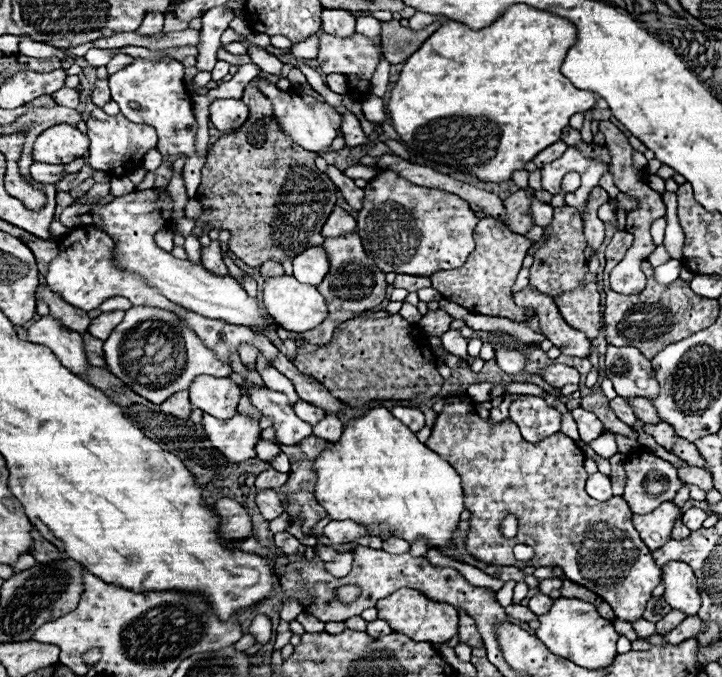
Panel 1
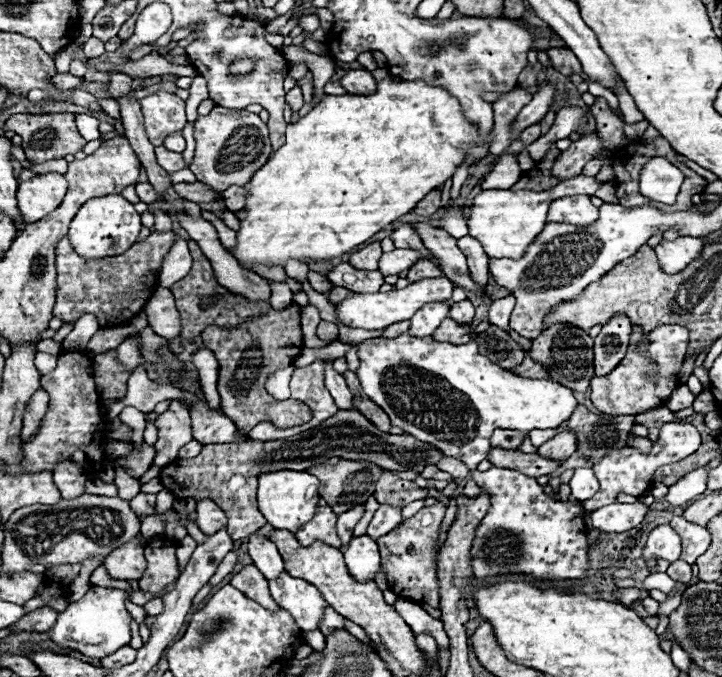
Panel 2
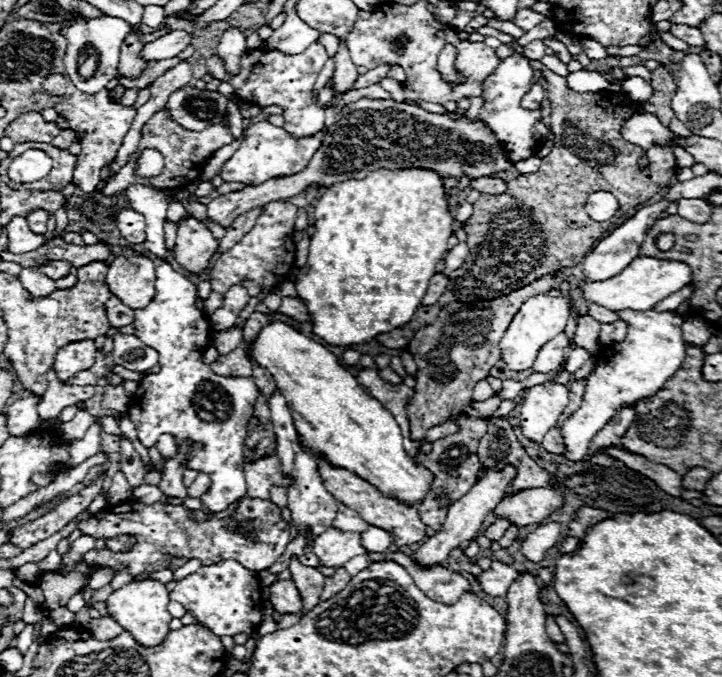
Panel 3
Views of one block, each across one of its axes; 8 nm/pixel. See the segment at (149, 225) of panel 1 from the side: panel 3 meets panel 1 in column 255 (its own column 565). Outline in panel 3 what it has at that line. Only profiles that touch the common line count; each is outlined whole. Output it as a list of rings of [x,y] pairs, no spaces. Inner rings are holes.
[[[544,292],[526,300],[500,340],[500,354],[502,354],[500,360],[506,362],[506,366],[514,372],[532,368],[538,350],[556,334],[564,332],[568,316],[570,316],[570,304],[564,296],[548,296],[548,292]]]

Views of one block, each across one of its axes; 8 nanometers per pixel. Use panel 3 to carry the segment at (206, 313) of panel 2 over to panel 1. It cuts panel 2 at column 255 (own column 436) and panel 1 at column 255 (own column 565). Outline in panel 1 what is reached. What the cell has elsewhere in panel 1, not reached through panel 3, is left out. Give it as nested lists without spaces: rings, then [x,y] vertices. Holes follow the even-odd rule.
[[[258,78],[248,82],[242,94],[242,100],[246,100],[250,108],[248,120],[234,134],[222,136],[208,150],[206,164],[202,166],[202,182],[198,186],[196,198],[202,204],[204,214],[196,218],[194,236],[200,234],[200,226],[204,222],[208,222],[210,228],[230,230],[232,232],[232,238],[228,242],[230,252],[234,252],[248,266],[260,268],[268,260],[284,262],[288,258],[302,254],[312,246],[324,244],[322,226],[328,220],[332,208],[336,206],[336,190],[332,180],[316,168],[314,164],[316,154],[310,154],[308,150],[298,148],[286,134],[282,134],[282,130],[274,120],[270,100],[258,90]]]

